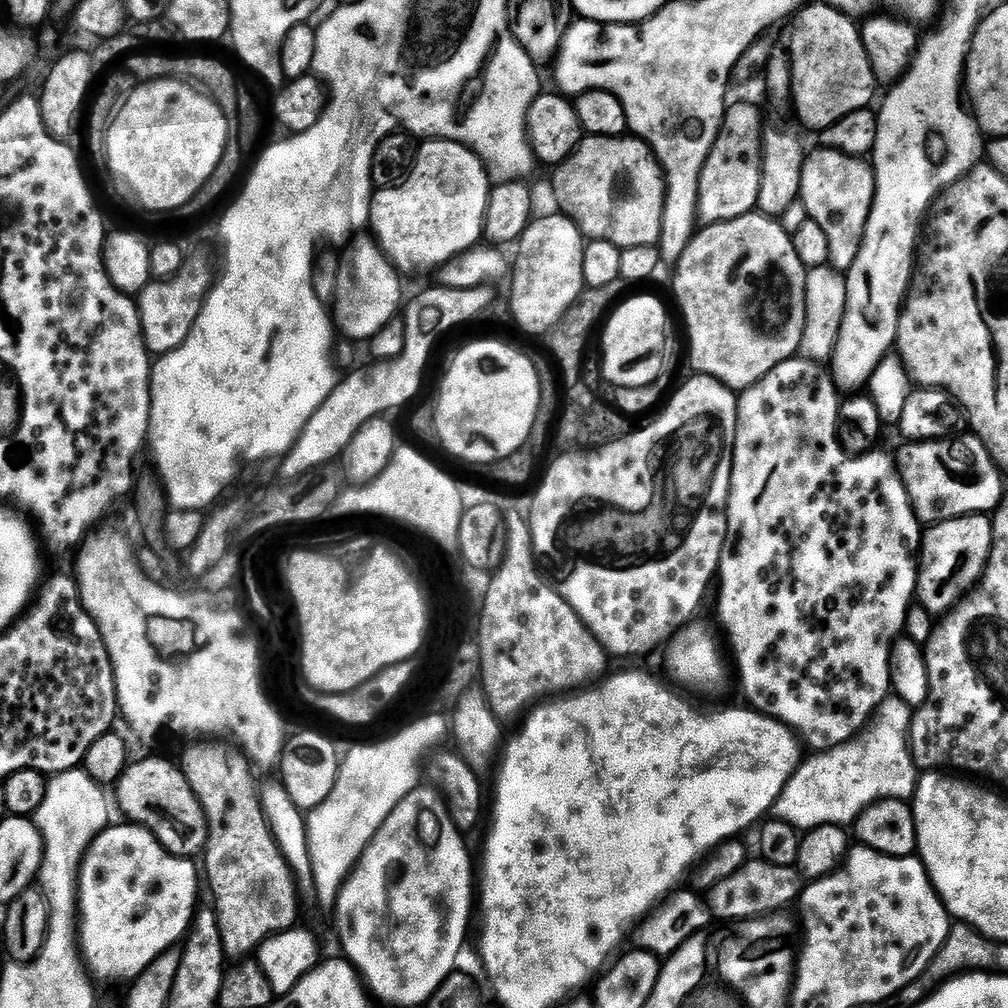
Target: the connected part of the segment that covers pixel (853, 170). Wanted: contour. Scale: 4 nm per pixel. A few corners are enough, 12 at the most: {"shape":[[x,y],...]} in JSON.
{"shape":[[822,147],[804,157],[799,201],[844,274],[876,193],[871,163]]}

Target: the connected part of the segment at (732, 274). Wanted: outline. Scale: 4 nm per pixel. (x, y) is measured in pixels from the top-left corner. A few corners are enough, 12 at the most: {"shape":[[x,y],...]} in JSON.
{"shape":[[779,219],[701,227],[672,288],[692,364],[743,390],[800,352]]}

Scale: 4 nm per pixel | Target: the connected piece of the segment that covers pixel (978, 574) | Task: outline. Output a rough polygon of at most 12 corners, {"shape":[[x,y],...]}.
{"shape":[[984,514],[931,525],[922,538],[919,607],[951,612],[992,558]]}

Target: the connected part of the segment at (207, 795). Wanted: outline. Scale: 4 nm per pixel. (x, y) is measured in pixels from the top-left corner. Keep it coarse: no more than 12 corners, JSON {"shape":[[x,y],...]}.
{"shape":[[239,751],[182,771],[208,823],[225,957],[296,920],[296,878]]}

